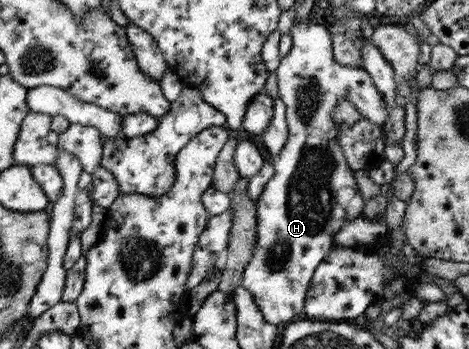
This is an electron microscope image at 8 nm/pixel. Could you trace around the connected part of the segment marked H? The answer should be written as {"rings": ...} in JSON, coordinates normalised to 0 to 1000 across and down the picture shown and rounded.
{"rings":[[[657,57],[625,72],[616,86],[623,103],[620,143],[610,163],[601,163],[586,203],[593,284],[610,315],[614,398],[595,447],[582,458],[582,504],[546,579],[546,696],[516,802],[516,817],[537,837],[554,888],[563,891],[565,911],[584,931],[614,928],[629,917],[629,905],[648,894],[648,865],[655,860],[657,828],[663,825],[674,771],[704,716],[727,708],[712,691],[712,676],[727,665],[744,633],[776,607],[774,573],[761,550],[753,487],[736,470],[736,453],[727,441],[697,441],[697,401],[719,390],[710,315],[723,304],[723,292],[740,287],[765,315],[774,338],[804,361],[817,364],[829,335],[817,272],[804,261],[791,215],[776,195],[740,189],[714,163],[706,83],[701,69],[672,72]]]}

